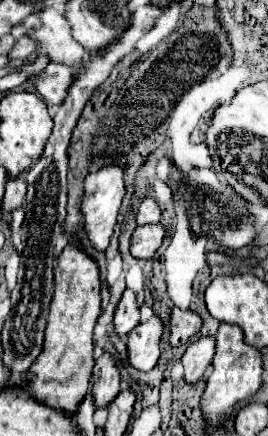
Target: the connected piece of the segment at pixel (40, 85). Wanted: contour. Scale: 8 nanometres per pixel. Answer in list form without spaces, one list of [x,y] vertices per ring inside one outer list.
[[[49,64],[47,70],[45,70],[47,76],[39,78],[39,80],[33,80],[33,84],[37,86],[37,90],[43,94],[43,98],[57,106],[57,104],[63,104],[71,84],[75,82],[75,70],[71,66],[65,66],[65,64]]]

